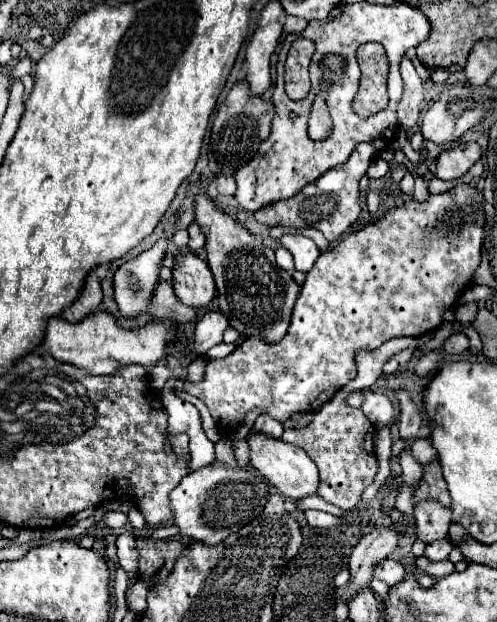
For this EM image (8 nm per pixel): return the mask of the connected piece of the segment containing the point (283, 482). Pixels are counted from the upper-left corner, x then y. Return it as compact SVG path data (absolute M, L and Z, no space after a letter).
M264 434L248 436L248 444L250 444L250 462L252 462L252 466L260 474L264 474L284 496L288 496L292 500L300 500L300 498L316 494L318 484L320 484L318 468L302 448L292 446L292 444L284 444L282 440L274 440L274 438L268 438Z

